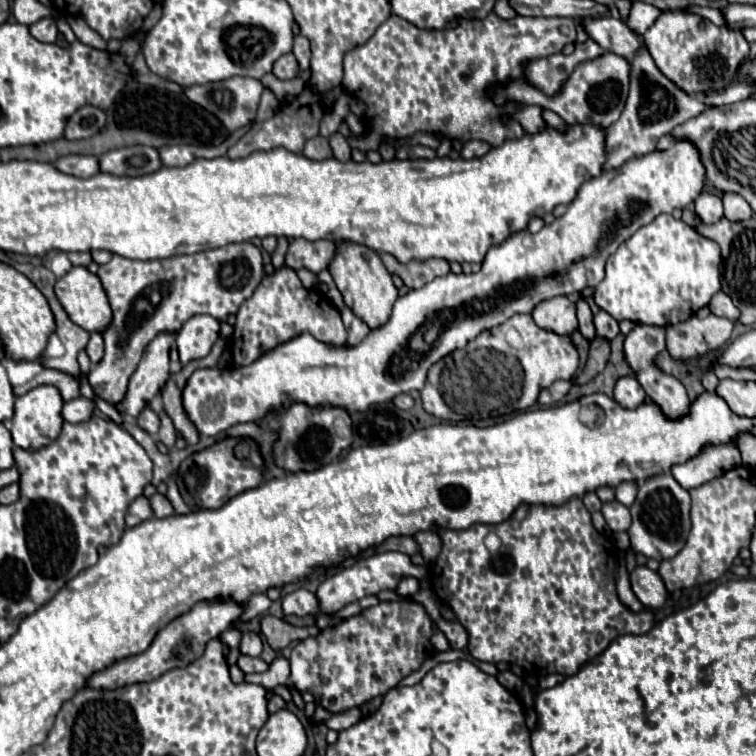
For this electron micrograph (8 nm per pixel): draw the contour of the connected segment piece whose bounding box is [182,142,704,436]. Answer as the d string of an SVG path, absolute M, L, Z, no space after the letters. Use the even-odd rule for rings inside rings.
M674 142L674 144L672 144L668 150L664 150L664 152L654 150L654 152L646 154L646 156L642 156L642 158L634 158L634 160L626 162L620 170L602 172L598 178L592 178L592 180L584 182L584 184L580 186L576 198L572 200L572 204L568 204L566 214L560 216L560 218L556 218L552 224L544 226L540 232L532 234L532 232L528 232L528 230L522 230L522 232L512 234L510 238L506 238L506 242L502 242L502 244L498 244L498 246L492 246L492 248L488 250L484 262L482 262L482 270L480 270L480 272L474 272L474 274L452 274L452 272L450 272L450 274L440 276L440 278L434 278L432 282L424 284L422 288L418 288L418 290L410 290L406 296L398 298L396 304L394 304L394 310L392 310L390 320L388 320L384 326L372 330L372 332L370 332L370 334L368 334L358 346L352 346L352 348L348 348L348 346L334 348L334 346L326 346L326 344L318 342L318 340L316 340L314 336L310 336L310 334L300 334L300 336L296 336L294 340L284 342L284 344L280 344L278 348L266 352L264 356L260 356L260 358L258 358L256 362L252 362L250 366L234 368L234 370L232 370L232 368L228 368L228 370L218 370L218 368L202 368L202 370L196 370L196 372L190 376L190 380L188 380L188 384L186 384L186 390L184 390L184 396L182 396L184 408L186 408L190 420L196 424L196 428L200 430L202 436L216 436L216 434L228 430L230 426L236 426L236 424L242 424L242 422L254 422L254 420L262 418L266 412L270 412L270 410L278 410L278 408L286 408L286 406L290 406L292 402L304 402L304 404L308 404L308 406L330 404L330 406L342 406L342 408L346 408L348 412L356 412L356 410L366 410L366 408L372 406L372 404L388 402L388 400L392 400L396 394L422 390L422 388L424 388L424 382L426 382L426 372L428 372L428 368L430 368L434 362L438 362L440 358L444 358L446 354L450 354L452 350L456 350L456 348L464 348L464 346L466 346L470 340L474 340L482 330L494 328L494 326L506 322L506 320L508 320L510 316L514 316L514 314L520 314L520 312L522 312L522 314L530 314L530 312L534 310L534 306L540 304L542 300L554 298L554 296L558 296L558 294L568 296L568 294L572 294L572 288L574 288L576 292L582 292L584 288L594 288L594 286L604 278L604 260L606 260L610 254L614 254L614 250L616 250L626 238L630 238L638 228L650 224L656 216L660 216L660 214L670 214L674 208L684 208L686 204L694 202L694 198L700 194L702 186L704 186L704 166L702 166L702 162L700 162L698 150L696 150L690 142Z

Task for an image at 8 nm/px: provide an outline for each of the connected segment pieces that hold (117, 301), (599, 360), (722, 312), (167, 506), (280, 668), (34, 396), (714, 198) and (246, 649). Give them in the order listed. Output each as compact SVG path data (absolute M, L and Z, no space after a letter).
M238 242L220 246L218 250L150 262L130 260L114 254L112 260L108 264L102 264L98 270L98 278L102 280L104 290L110 298L114 318L104 332L104 358L96 366L92 366L88 376L96 396L110 404L120 402L144 348L154 336L158 336L160 332L176 334L182 324L196 314L210 314L218 322L224 322L230 314L238 312L240 304L246 298L250 298L262 276L262 254L252 242Z
M594 338L590 344L590 354L588 354L588 362L582 370L582 374L578 376L578 384L590 382L596 374L600 374L606 366L610 358L610 342L606 338Z
M724 292L714 294L714 298L710 300L710 304L708 304L708 306L710 306L712 314L716 314L716 316L724 316L724 318L728 318L728 320L732 320L732 322L736 322L736 320L738 320L738 316L740 316L738 308L732 304L730 296L726 296Z
M156 492L156 494L152 494L148 500L150 500L150 506L152 506L156 518L166 518L166 516L174 514L174 508L172 508L172 504L168 502L166 496L162 496L162 494Z
M278 656L266 672L262 674L248 674L246 680L248 682L254 682L254 684L260 684L264 686L266 690L272 690L280 684L284 684L284 680L288 680L288 674L290 674L290 666L288 666L288 660L284 656Z
M38 386L30 392L26 392L24 396L18 396L14 402L14 416L10 420L10 434L12 440L18 448L24 450L38 450L46 444L50 444L54 438L58 438L60 430L62 430L62 396L54 386Z
M700 194L696 198L696 214L704 224L718 222L722 214L722 198L718 194Z
M244 630L242 632L242 640L240 640L240 652L248 654L248 656L260 656L262 652L262 640L256 632Z

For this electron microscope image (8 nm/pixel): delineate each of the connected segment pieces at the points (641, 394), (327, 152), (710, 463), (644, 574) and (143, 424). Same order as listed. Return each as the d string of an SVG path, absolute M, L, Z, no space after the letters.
M620 378L614 388L614 400L622 408L638 408L646 400L646 392L636 378Z
M314 136L306 142L304 146L304 156L312 158L312 160L326 160L332 156L332 150L330 150L330 144L328 144L328 138L324 136Z
M706 446L702 454L690 458L690 462L672 466L670 472L684 490L692 490L694 486L702 486L702 482L710 482L718 478L718 474L740 464L742 458L738 446Z
M636 566L630 574L630 582L632 582L634 594L646 608L660 608L664 604L668 592L658 572L646 566Z
M144 408L140 412L140 416L138 416L138 426L154 436L158 432L158 428L160 428L160 418L152 408Z

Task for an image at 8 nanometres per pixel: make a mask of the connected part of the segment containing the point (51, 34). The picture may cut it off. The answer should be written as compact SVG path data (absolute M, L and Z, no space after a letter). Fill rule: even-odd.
M42 18L30 26L30 34L40 42L54 42L58 36L58 28L52 18Z

